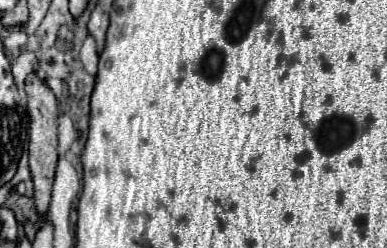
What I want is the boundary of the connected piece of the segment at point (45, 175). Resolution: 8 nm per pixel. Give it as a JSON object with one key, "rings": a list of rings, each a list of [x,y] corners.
{"rings":[[[37,74],[27,76],[25,92],[29,98],[27,112],[31,118],[31,126],[29,126],[29,168],[31,168],[31,178],[35,184],[35,196],[33,198],[35,198],[35,210],[43,218],[49,210],[55,166],[57,166],[57,102],[55,102],[55,94],[37,78]]]}

